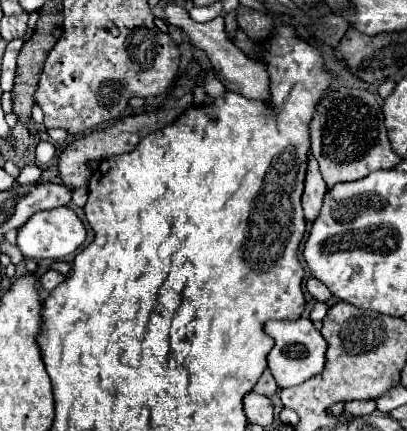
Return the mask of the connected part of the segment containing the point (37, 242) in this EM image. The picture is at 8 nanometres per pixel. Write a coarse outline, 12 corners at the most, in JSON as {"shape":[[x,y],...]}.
{"shape":[[69,206],[19,228],[25,258],[61,260],[87,236]]}

